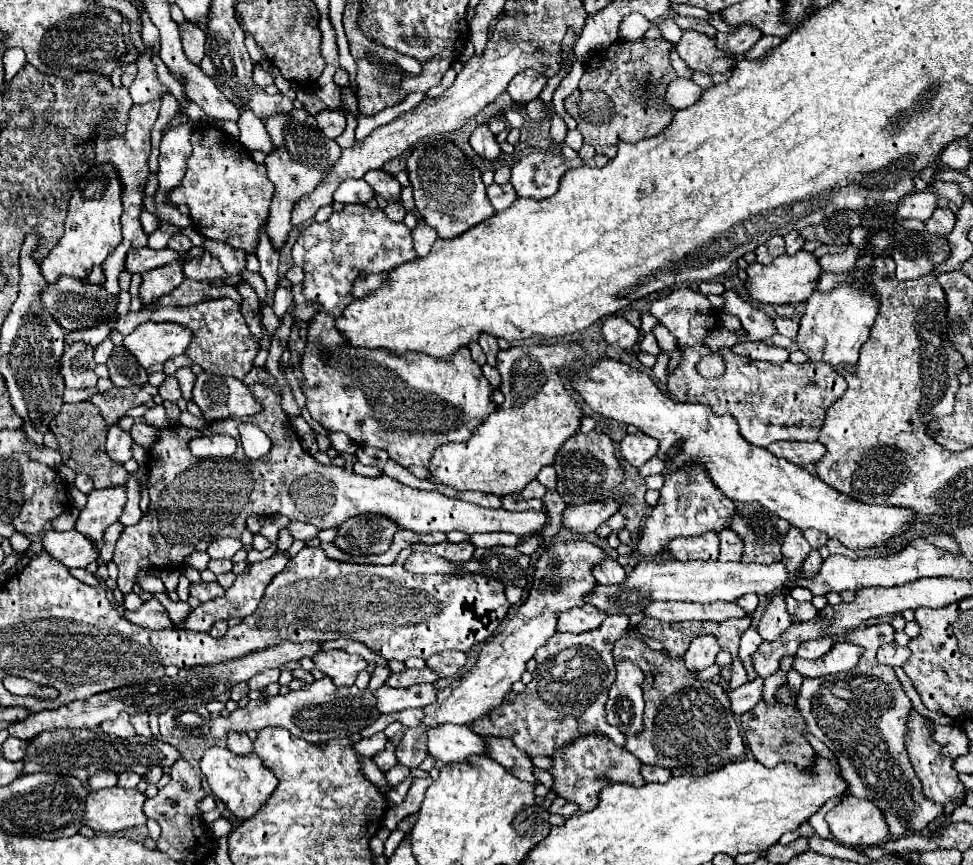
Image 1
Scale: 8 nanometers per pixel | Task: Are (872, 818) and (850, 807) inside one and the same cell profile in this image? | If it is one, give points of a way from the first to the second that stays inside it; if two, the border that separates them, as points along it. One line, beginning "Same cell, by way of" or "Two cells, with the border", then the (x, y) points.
Same cell, by way of (866, 824)

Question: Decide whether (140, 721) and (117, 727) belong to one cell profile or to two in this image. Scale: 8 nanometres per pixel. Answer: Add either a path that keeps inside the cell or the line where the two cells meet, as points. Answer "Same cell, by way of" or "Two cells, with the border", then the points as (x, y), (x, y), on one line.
Two cells, with the border (130, 715), (130, 721), (131, 724), (135, 727), (136, 735)

